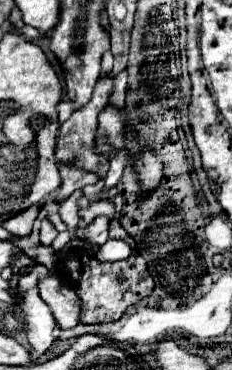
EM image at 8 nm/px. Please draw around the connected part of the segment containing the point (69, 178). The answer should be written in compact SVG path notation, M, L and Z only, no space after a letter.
M57 161L59 173L62 177L62 186L58 190L58 198L66 198L70 196L74 190L78 190L80 186L86 186L86 184L96 184L100 180L100 176L96 176L94 172L81 171L77 168L71 168L63 165Z

